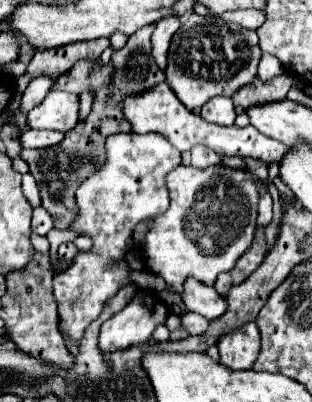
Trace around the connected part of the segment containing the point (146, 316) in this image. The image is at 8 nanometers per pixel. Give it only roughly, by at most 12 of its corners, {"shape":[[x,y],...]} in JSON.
{"shape":[[136,294],[100,328],[102,354],[148,342],[168,308]]}

